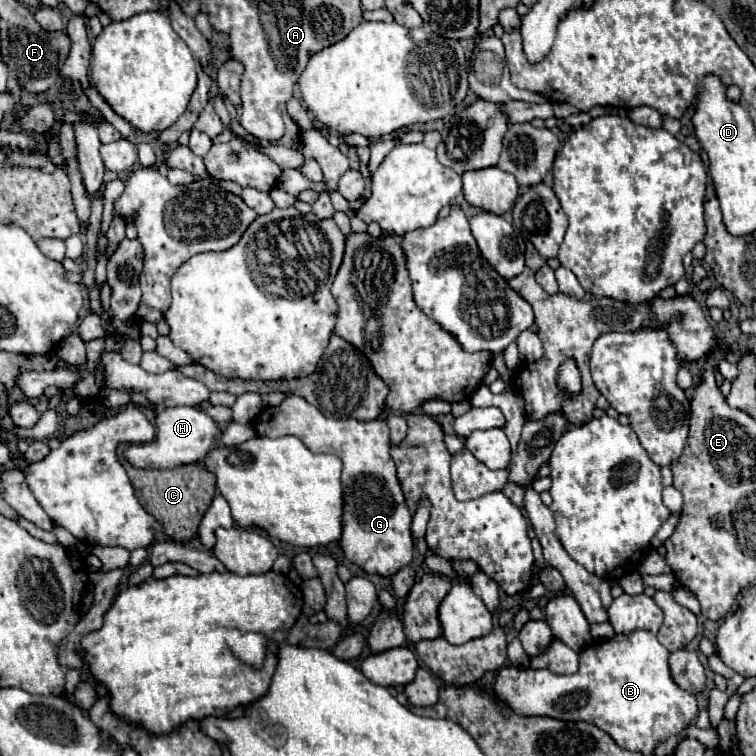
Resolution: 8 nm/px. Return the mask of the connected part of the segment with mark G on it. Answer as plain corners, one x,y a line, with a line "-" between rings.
291,395
281,405
263,409
257,417
255,429
265,437
295,435
309,449
323,449
343,461
341,481
345,487
345,513
341,547
349,561
357,563
365,573
377,573
383,577
393,577
393,573
413,563
415,541
411,535
411,511
405,505
395,463
389,453
389,427
385,419
367,423
355,419
327,419
303,397

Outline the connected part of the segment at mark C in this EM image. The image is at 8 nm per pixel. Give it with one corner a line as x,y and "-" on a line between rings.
125,461
127,475
135,489
137,499
175,541
189,541
197,533
197,525
215,495
215,475
203,463
179,465
175,469
137,469

